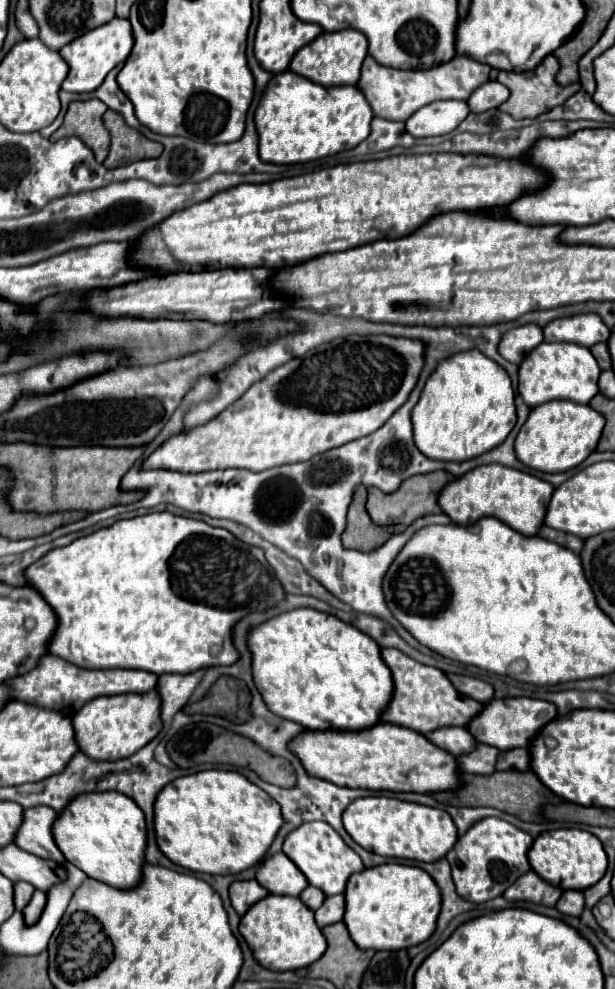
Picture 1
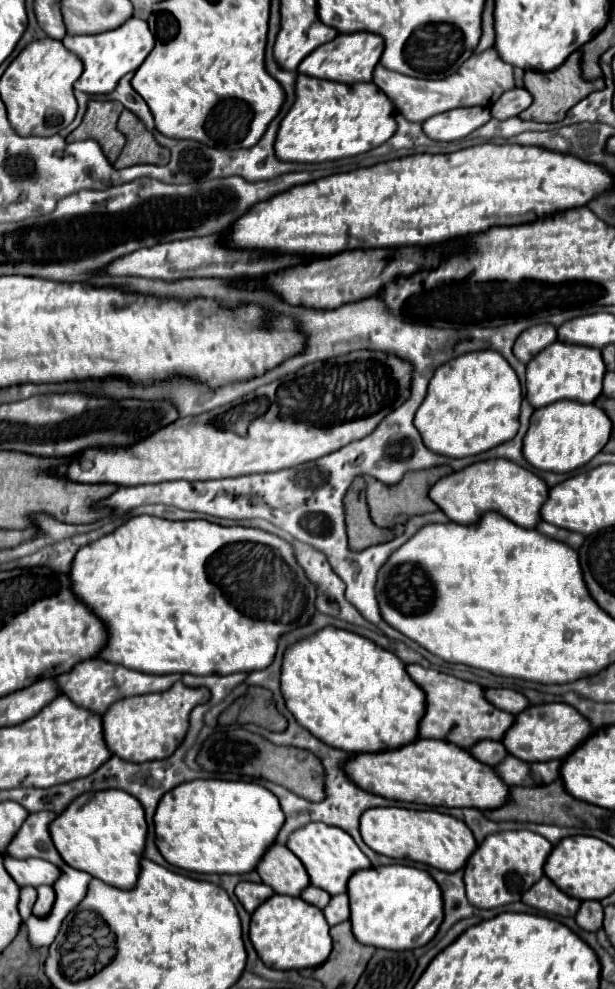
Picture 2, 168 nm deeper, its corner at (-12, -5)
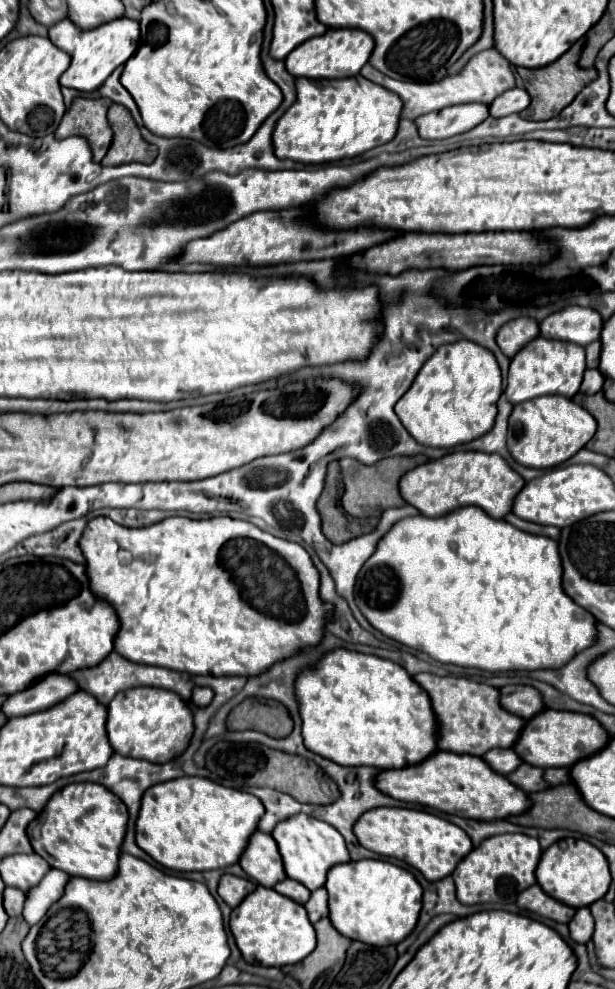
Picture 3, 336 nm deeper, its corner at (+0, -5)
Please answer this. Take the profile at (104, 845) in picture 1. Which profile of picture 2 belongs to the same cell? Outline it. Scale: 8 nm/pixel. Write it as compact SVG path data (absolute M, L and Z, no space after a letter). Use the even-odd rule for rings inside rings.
M120 790L86 792L74 800L70 808L66 808L66 812L62 812L50 826L54 846L68 866L84 870L94 878L122 890L136 886L148 826L144 820L144 808L134 796Z

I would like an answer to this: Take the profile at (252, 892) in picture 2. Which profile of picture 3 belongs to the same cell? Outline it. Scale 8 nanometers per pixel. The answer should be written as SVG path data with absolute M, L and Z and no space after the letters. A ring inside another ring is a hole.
M224 874L218 882L218 894L230 908L236 908L254 890L256 890L256 884L252 880L238 878L232 874Z

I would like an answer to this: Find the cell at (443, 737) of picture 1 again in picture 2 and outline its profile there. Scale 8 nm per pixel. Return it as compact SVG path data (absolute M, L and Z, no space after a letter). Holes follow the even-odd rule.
M480 740L476 742L470 750L468 750L476 760L488 764L488 766L494 766L494 764L500 764L508 752L506 748L500 744L500 742L492 742L492 740Z

